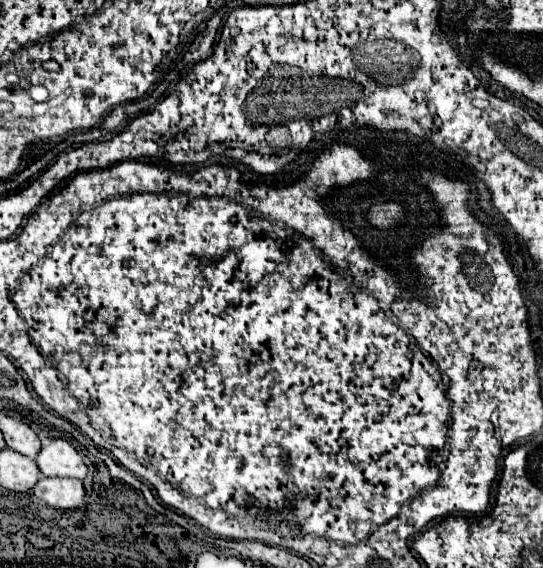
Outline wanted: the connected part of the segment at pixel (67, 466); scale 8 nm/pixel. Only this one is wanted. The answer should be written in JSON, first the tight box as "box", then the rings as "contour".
{"box":[36,438,88,480],"contour":[[[62,438],[52,440],[42,448],[36,458],[36,464],[42,476],[64,476],[84,480],[88,474],[88,468],[82,462],[78,450]]]}

